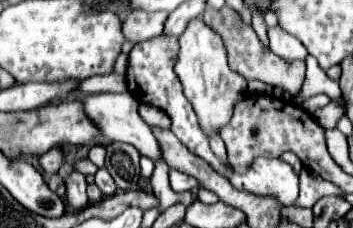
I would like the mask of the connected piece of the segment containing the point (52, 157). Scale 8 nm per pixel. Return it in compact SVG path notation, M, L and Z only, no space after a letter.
M60 145L52 147L48 153L44 153L40 157L40 165L42 165L42 169L46 173L58 173L58 169L60 169L62 163L64 163L64 157L62 157L62 147Z

